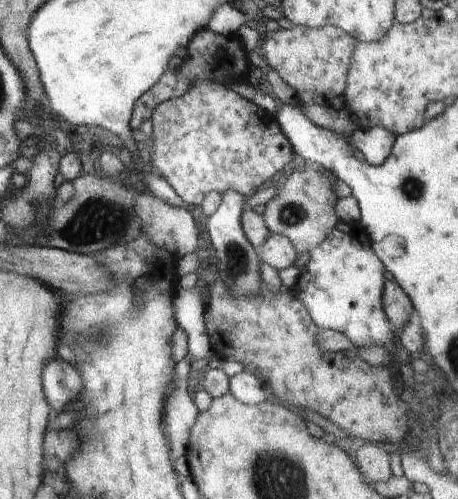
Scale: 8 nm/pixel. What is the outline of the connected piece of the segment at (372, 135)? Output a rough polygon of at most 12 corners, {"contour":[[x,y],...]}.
{"contour":[[378,126],[359,128],[350,136],[353,153],[368,164],[382,165],[395,136]]}

